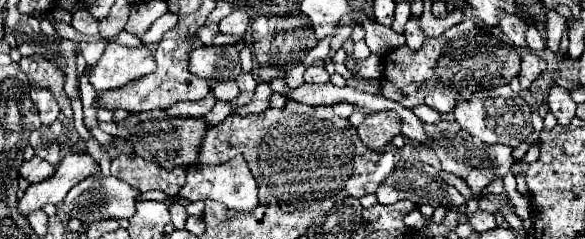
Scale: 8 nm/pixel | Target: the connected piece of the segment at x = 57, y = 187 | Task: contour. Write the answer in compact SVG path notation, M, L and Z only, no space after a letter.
M68 154L50 180L28 186L24 196L18 200L18 212L22 216L28 216L30 212L44 208L46 204L58 204L74 184L78 184L86 176L92 176L96 170L98 164L88 154Z

